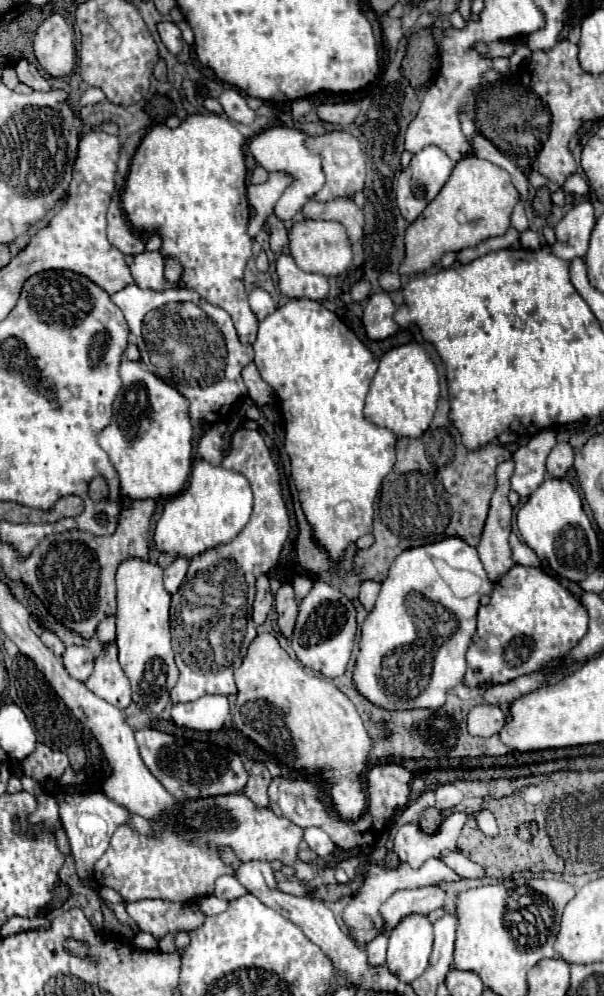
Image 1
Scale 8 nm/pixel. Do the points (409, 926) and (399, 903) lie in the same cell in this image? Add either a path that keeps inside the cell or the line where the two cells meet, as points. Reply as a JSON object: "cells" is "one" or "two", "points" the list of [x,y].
{"cells":"two","points":[[389,932],[404,917],[409,917],[413,914],[428,916]]}

